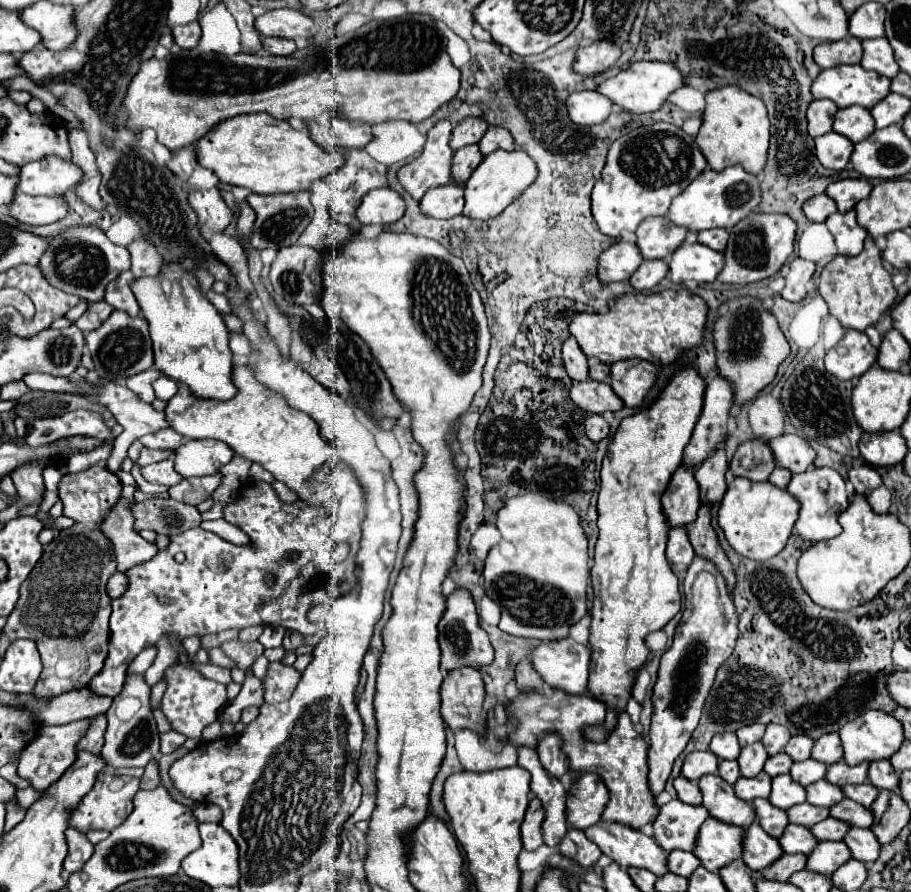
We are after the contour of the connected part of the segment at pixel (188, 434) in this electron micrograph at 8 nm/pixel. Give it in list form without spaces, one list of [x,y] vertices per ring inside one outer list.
[[[236,364],[232,380],[238,394],[228,402],[198,400],[188,394],[188,386],[180,384],[176,396],[168,400],[164,410],[168,424],[186,440],[214,438],[226,442],[236,456],[262,464],[276,480],[284,482],[292,492],[296,492],[298,500],[308,506],[320,506],[320,500],[314,500],[314,474],[326,462],[332,466],[336,464],[334,446],[322,440],[316,422],[312,422],[308,414],[292,410],[284,398],[272,390],[268,392],[268,388],[254,378],[248,366]]]

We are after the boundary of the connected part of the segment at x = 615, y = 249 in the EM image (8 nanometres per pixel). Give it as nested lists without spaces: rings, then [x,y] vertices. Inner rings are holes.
[[[618,240],[602,252],[598,262],[598,278],[606,284],[628,280],[642,260],[644,258],[640,256],[640,250],[636,250],[634,242]]]

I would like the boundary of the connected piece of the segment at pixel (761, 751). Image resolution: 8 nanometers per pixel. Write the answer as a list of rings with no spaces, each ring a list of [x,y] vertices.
[[[754,742],[752,746],[744,746],[740,756],[738,756],[738,764],[740,764],[740,774],[744,778],[752,778],[756,774],[762,772],[762,766],[766,764],[768,752],[762,746],[762,742]]]

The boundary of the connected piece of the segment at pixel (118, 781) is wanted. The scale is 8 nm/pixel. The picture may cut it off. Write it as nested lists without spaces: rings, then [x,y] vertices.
[[[102,772],[94,784],[94,788],[84,796],[78,808],[72,812],[70,826],[88,832],[88,830],[114,830],[120,826],[126,816],[132,812],[132,798],[140,788],[140,780],[132,776],[114,776],[112,772]]]

